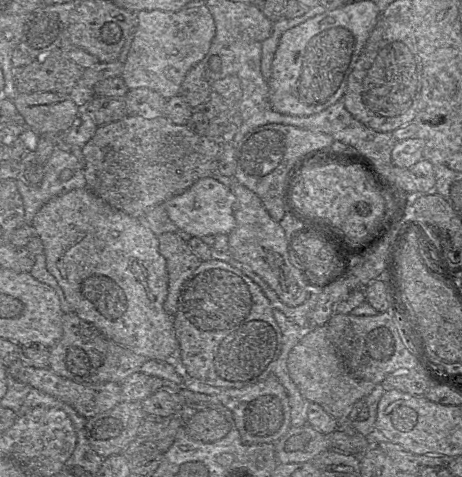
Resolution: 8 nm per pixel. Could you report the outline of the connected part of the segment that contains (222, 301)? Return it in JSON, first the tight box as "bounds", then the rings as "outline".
{"bounds":[173,260,282,388],"outline":[[[221,260],[201,261],[183,283],[173,316],[184,373],[218,388],[241,388],[267,378],[282,345],[272,310],[262,289],[241,271]]]}

